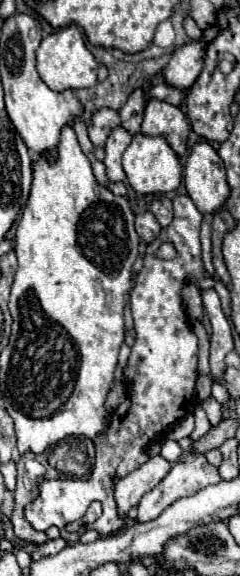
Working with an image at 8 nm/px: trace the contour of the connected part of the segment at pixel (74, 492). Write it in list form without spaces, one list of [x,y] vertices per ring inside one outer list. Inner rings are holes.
[[[187,195],[175,197],[173,209],[173,223],[167,229],[161,229],[161,235],[151,245],[147,245],[143,269],[137,275],[135,287],[131,291],[131,313],[137,337],[131,347],[127,367],[123,369],[129,393],[125,401],[111,413],[107,429],[93,439],[95,465],[89,479],[39,479],[39,493],[31,503],[25,505],[23,511],[25,519],[37,531],[47,531],[55,525],[61,531],[61,539],[71,543],[77,543],[85,529],[95,529],[103,537],[119,533],[125,527],[127,519],[121,517],[117,511],[117,503],[113,497],[115,483],[127,477],[131,471],[139,469],[141,463],[149,459],[147,449],[157,441],[157,437],[161,433],[167,433],[175,423],[181,421],[181,417],[189,415],[195,407],[195,381],[199,375],[197,337],[189,329],[187,313],[179,293],[189,273],[195,279],[205,277],[199,243],[203,213]],[[163,243],[171,243],[175,247],[177,255],[173,259],[161,259],[155,255],[155,251]],[[93,501],[99,501],[103,505],[103,515],[77,533],[67,533],[63,529],[65,523],[83,517],[85,509]]]

